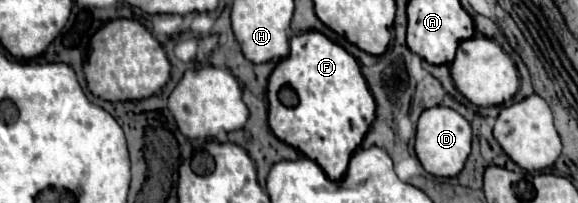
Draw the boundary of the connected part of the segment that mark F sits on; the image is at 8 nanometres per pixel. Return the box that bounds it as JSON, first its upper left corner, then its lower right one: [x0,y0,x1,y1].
[267,30,375,180]

